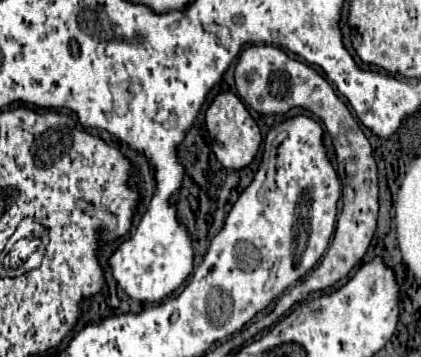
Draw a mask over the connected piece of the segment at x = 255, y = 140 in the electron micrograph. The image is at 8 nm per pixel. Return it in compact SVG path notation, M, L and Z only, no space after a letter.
M230 92L218 94L206 112L206 126L210 134L216 138L214 154L224 168L242 170L254 162L258 148L262 144L262 134L260 134L258 124L254 122L254 118L250 116L250 112L246 110L246 106L240 102L238 96Z

